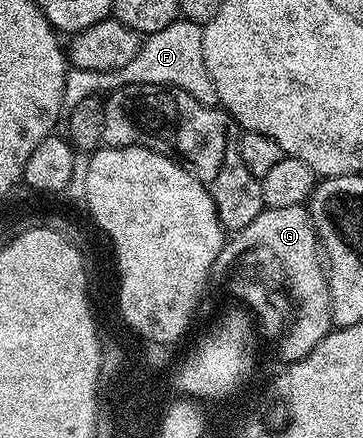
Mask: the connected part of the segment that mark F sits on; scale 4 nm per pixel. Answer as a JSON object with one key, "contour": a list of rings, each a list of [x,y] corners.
{"contour":[[[181,17],[175,19],[172,25],[145,36],[140,53],[136,53],[136,57],[132,57],[124,69],[113,72],[112,79],[118,85],[147,83],[178,87],[184,93],[196,97],[200,105],[219,106],[216,85],[212,85],[212,77],[208,77],[208,69],[204,65],[202,27]]]}

